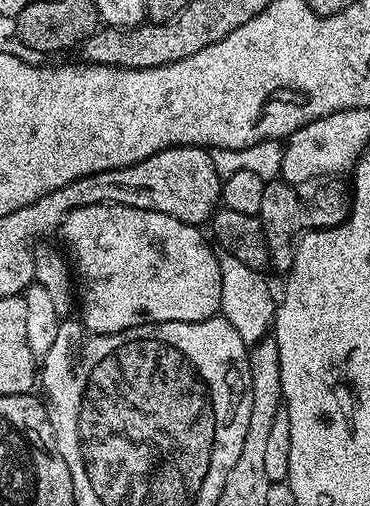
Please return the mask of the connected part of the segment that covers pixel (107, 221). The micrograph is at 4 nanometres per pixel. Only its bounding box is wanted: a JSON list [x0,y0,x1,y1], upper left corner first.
[59,205,223,335]

